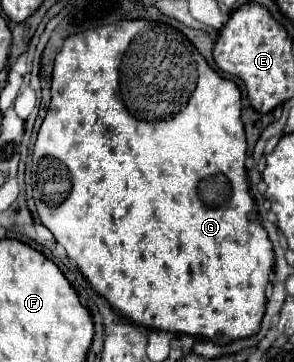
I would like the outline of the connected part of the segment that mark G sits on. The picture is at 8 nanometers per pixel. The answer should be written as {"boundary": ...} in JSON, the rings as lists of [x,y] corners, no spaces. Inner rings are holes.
{"boundary":[[[121,20],[117,24],[85,30],[65,38],[61,52],[55,58],[51,80],[51,104],[37,132],[33,146],[33,198],[41,222],[53,232],[55,240],[65,248],[67,256],[77,262],[91,286],[107,298],[107,302],[131,318],[139,326],[165,332],[181,332],[209,338],[217,344],[247,338],[259,330],[265,310],[265,288],[273,270],[271,240],[257,222],[249,184],[245,180],[245,132],[241,122],[241,92],[235,82],[219,76],[197,48],[177,30],[163,22]]]}

